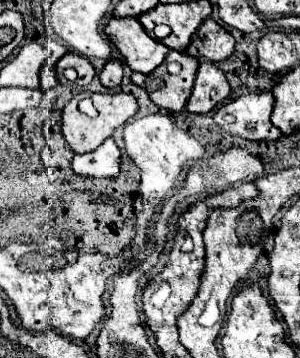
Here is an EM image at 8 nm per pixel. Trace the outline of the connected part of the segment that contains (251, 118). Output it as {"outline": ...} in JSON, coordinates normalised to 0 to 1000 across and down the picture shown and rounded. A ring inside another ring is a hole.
{"outline":[[[823,260],[750,288],[710,332],[737,360],[830,394],[923,394],[943,372],[903,344],[917,271],[903,260]]]}

